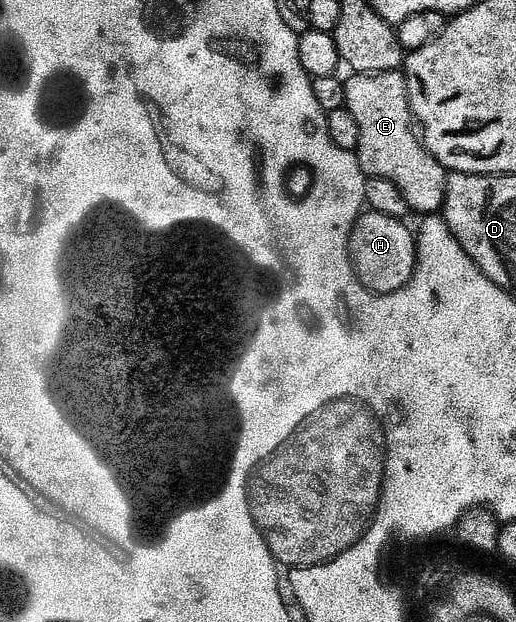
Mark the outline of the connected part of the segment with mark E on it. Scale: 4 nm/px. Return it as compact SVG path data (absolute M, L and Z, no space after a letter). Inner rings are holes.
M400 70L377 74L356 72L345 81L347 110L358 120L358 144L354 151L365 175L385 178L406 196L409 211L432 214L443 211L449 171L424 145L421 135L412 131L414 119L408 102L408 80Z

